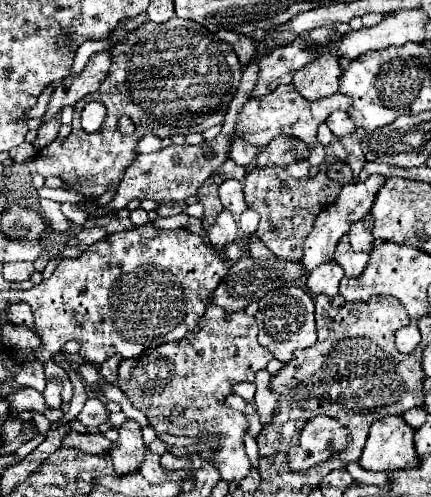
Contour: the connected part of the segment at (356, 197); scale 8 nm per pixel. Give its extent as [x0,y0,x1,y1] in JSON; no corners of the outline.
[302,175,386,275]

